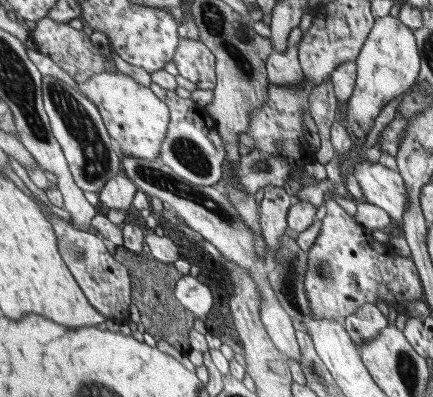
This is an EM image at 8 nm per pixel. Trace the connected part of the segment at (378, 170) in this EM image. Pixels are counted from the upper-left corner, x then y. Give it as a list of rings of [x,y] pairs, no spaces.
[[[365,157],[353,163],[349,172],[361,187],[363,201],[380,207],[389,218],[401,222],[408,205],[408,189],[399,172],[385,168],[379,162],[366,162]]]

